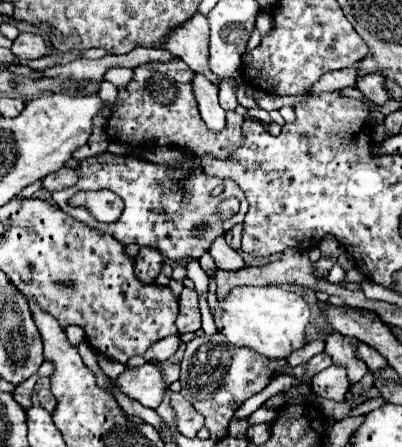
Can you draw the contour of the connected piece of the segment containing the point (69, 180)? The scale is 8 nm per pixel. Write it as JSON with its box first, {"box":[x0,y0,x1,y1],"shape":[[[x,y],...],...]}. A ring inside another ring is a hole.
{"box":[42,168,78,192],"shape":[[[60,168],[58,172],[52,172],[42,180],[42,188],[48,192],[56,192],[56,190],[64,190],[64,188],[76,184],[76,180],[78,180],[78,176],[72,168]]]}

